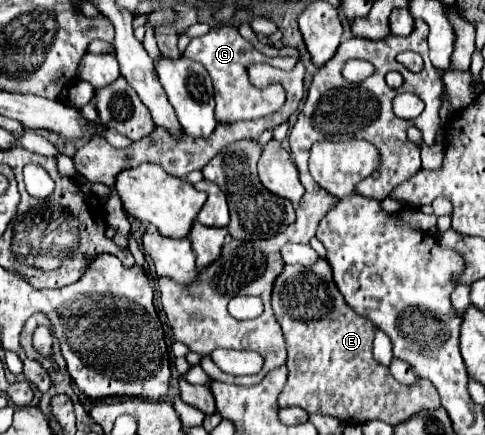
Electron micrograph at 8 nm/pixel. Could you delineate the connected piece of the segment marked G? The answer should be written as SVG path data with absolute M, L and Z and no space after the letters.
M218 26L212 28L202 38L192 38L188 44L186 58L192 58L196 62L202 62L204 68L210 72L214 90L216 90L216 120L218 122L236 122L236 120L254 120L268 116L284 104L284 88L280 84L270 84L266 88L256 88L248 80L248 66L264 62L280 70L292 70L292 66L298 62L296 58L270 58L258 52L250 42L240 40L240 34L234 26Z

